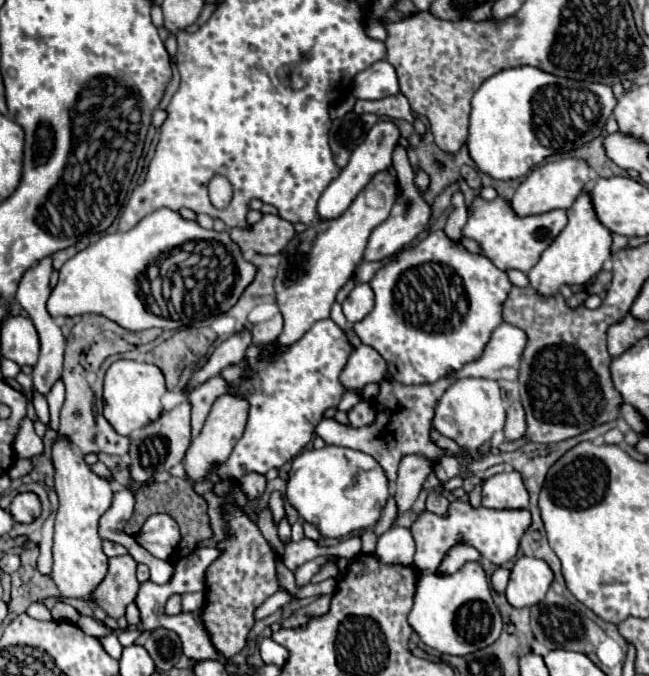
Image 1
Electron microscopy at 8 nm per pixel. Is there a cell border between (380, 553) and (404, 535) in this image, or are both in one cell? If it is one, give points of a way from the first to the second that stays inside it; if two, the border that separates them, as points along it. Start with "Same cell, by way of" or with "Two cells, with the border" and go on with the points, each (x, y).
Same cell, by way of (389, 541)

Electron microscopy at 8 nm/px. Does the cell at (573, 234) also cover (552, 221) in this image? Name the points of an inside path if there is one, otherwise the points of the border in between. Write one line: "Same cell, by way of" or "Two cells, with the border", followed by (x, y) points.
Two cells, with the border (527, 273), (538, 263), (542, 253), (566, 227), (567, 210)

